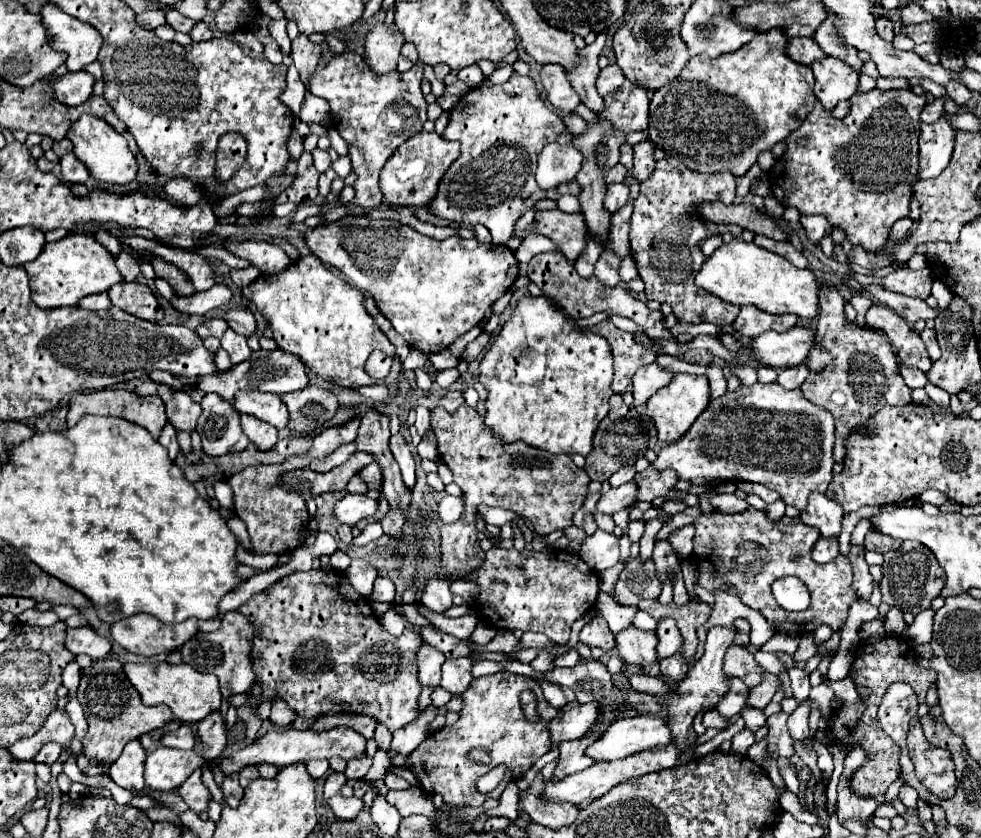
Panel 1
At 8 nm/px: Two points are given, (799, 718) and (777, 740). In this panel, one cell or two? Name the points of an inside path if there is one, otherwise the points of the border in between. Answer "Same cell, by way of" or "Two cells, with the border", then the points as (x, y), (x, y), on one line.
Two cells, with the border (789, 716), (787, 720), (787, 726), (789, 729), (789, 734), (793, 737), (793, 740)

